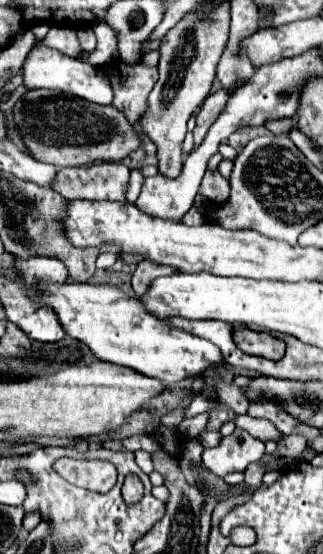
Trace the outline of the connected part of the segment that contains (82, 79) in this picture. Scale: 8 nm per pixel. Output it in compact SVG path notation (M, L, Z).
M39 39L35 41L33 49L29 51L29 57L23 63L23 85L25 85L25 89L59 89L65 93L75 93L77 97L83 97L85 101L91 101L97 105L111 105L111 101L113 101L111 83L99 69L95 69L79 59L57 53L55 49L45 47L43 41L39 41Z

